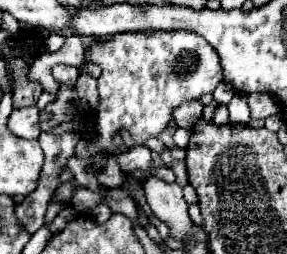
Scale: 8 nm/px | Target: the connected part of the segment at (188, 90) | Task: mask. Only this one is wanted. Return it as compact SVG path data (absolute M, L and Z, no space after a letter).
M124 32L116 34L108 42L94 40L88 46L88 62L102 68L98 78L98 108L84 118L86 126L92 126L94 142L108 156L118 158L130 148L116 146L114 136L120 130L128 130L134 146L144 144L174 120L174 110L192 100L200 100L204 94L212 94L222 82L222 66L216 50L194 32Z

